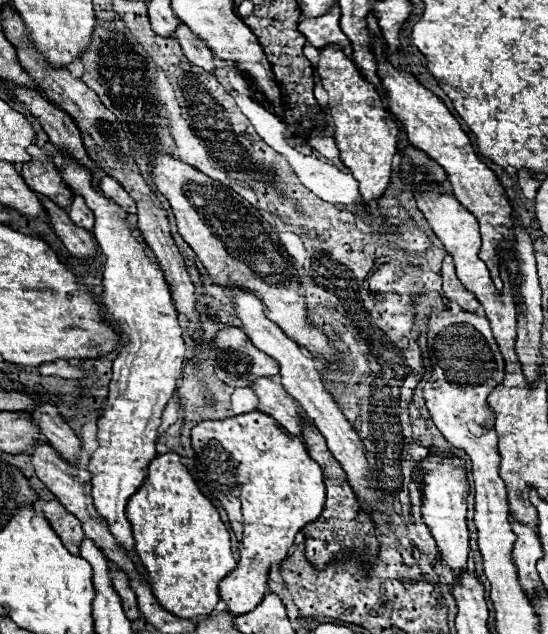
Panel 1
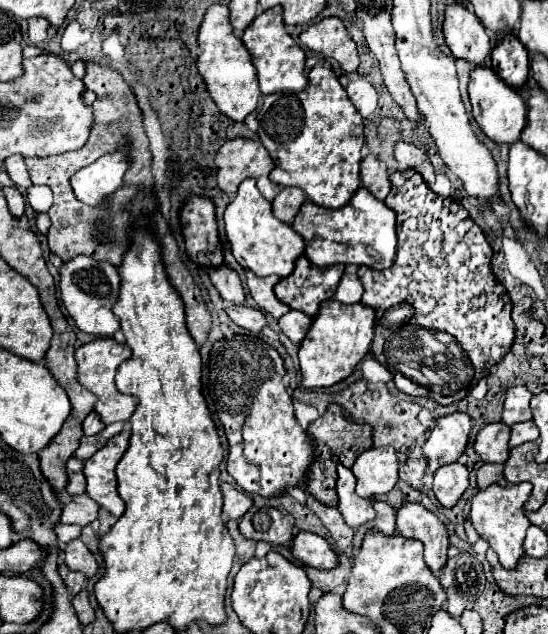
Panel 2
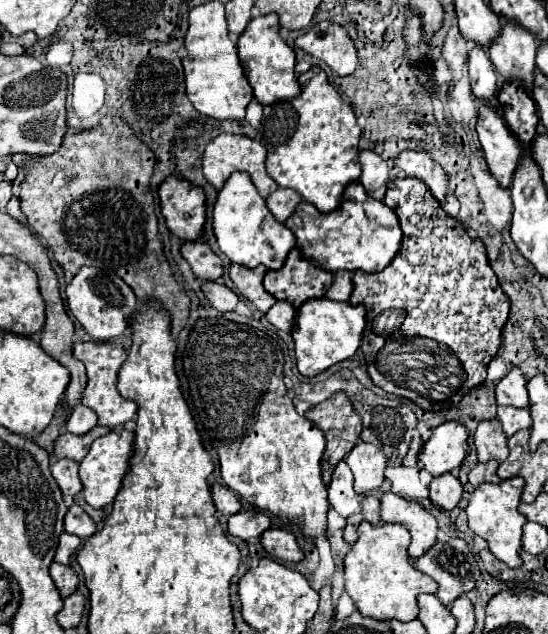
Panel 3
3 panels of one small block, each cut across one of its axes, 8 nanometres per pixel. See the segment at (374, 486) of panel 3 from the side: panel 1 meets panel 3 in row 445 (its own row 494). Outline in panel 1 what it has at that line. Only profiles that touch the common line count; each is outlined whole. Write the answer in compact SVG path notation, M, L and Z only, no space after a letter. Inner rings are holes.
M230 286L226 288L226 294L230 294L232 306L234 306L234 314L240 318L242 322L242 330L248 336L248 340L258 348L264 350L270 358L274 358L280 366L280 376L282 376L282 386L284 390L298 400L298 404L304 408L304 412L308 414L308 418L314 422L314 426L322 432L322 436L328 442L328 448L332 452L332 456L342 464L344 472L348 474L348 482L354 488L354 494L360 502L360 506L368 512L372 508L372 504L376 502L376 496L370 490L370 484L366 480L368 474L368 462L364 458L364 446L358 438L358 434L354 432L354 428L350 426L350 422L344 418L344 414L338 410L338 404L332 400L332 396L328 394L322 374L318 370L318 364L314 358L306 358L300 350L300 346L290 340L274 322L270 322L264 312L262 312L262 302L252 294L252 292L244 292L238 286Z

